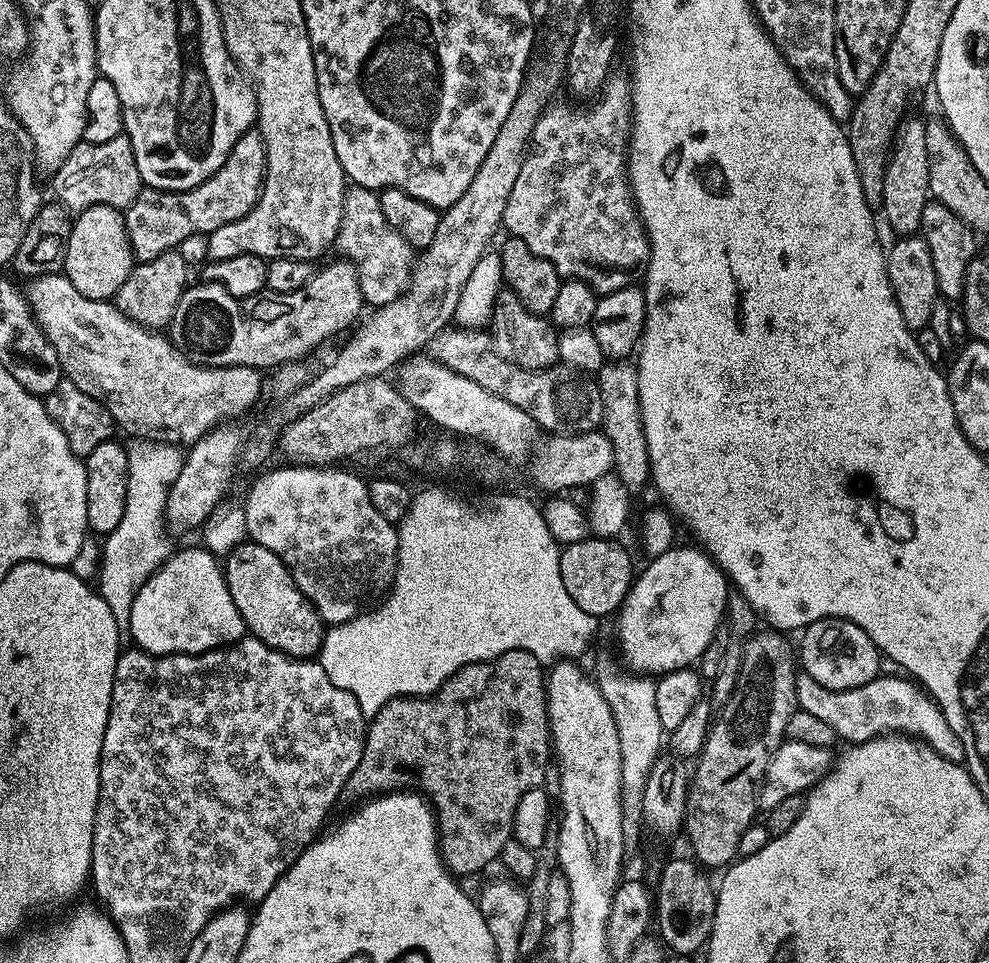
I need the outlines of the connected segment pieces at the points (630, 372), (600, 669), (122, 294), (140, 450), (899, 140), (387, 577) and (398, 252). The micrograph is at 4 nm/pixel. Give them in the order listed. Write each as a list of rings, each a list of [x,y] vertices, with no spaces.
[[[607,361],[596,373],[599,392],[602,394],[602,431],[611,440],[614,450],[613,469],[628,488],[638,490],[649,481],[649,450],[646,446],[645,430],[642,426],[641,400],[638,398],[638,376],[629,361]]]
[[[612,656],[598,657],[594,679],[598,690],[602,690],[602,698],[606,698],[606,706],[610,706],[614,722],[618,726],[618,746],[622,746],[620,801],[626,806],[638,806],[646,790],[646,778],[654,762],[662,754],[660,743],[663,740],[665,743],[666,733],[662,722],[658,722],[658,708],[654,706],[655,683],[647,675],[637,674],[617,660]]]
[[[179,250],[162,252],[152,260],[137,263],[126,278],[126,282],[122,282],[122,286],[117,290],[114,297],[115,306],[118,311],[144,328],[167,329],[172,323],[174,310],[185,288],[189,287],[188,273],[190,267],[183,261]]]
[[[132,438],[126,444],[128,450],[128,493],[126,494],[126,514],[122,514],[122,522],[114,526],[114,530],[107,533],[102,541],[102,555],[99,557],[98,591],[101,598],[110,606],[110,614],[121,622],[130,618],[130,606],[134,606],[134,598],[156,569],[172,555],[174,545],[170,535],[169,525],[165,521],[167,510],[167,496],[179,471],[184,464],[185,453],[175,444],[163,444],[157,440],[141,440]]]
[[[912,116],[897,123],[888,153],[884,185],[882,186],[882,213],[884,220],[896,231],[897,237],[914,236],[920,231],[922,210],[930,202],[930,162],[926,154],[926,130],[928,124]]]
[[[279,466],[273,472],[268,472],[265,476],[260,476],[252,484],[252,489],[248,492],[248,497],[244,500],[244,509],[242,515],[244,518],[244,526],[247,535],[250,537],[251,543],[266,546],[266,550],[270,550],[274,555],[279,556],[281,561],[290,569],[293,580],[296,581],[297,588],[310,601],[312,607],[316,611],[316,615],[321,621],[328,626],[342,626],[346,621],[359,616],[362,609],[371,600],[379,601],[391,589],[394,578],[396,577],[396,559],[398,558],[398,531],[397,525],[390,523],[386,518],[382,518],[382,514],[378,514],[378,510],[374,510],[374,502],[370,502],[370,494],[368,493],[368,485],[362,479],[359,480],[355,476],[355,471],[341,470],[336,466],[327,468],[306,468],[303,466]]]
[[[364,190],[361,196],[345,199],[344,220],[340,224],[340,233],[336,244],[341,248],[343,259],[356,267],[360,278],[360,289],[364,303],[379,306],[394,302],[409,289],[414,275],[414,249],[386,222],[382,214],[379,195],[372,190]]]

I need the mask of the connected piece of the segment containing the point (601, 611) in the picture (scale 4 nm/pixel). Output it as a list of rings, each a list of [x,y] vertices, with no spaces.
[[[589,538],[563,546],[560,554],[562,586],[566,586],[566,594],[574,598],[582,611],[597,618],[608,616],[611,612],[613,615],[619,609],[634,579],[628,552],[616,543],[615,539]]]

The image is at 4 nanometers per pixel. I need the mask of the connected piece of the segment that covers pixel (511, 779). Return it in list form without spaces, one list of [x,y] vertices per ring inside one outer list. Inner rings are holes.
[[[510,650],[496,660],[459,668],[431,696],[392,700],[382,706],[367,725],[362,758],[344,783],[343,799],[359,801],[420,784],[419,791],[434,809],[440,857],[448,871],[457,878],[482,871],[491,860],[499,857],[502,846],[513,839],[514,810],[518,810],[522,794],[545,783],[544,767],[550,764],[545,683],[545,669],[534,654],[526,650]]]

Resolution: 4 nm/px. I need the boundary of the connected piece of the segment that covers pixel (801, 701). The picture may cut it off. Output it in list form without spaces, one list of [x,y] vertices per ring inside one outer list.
[[[799,671],[795,675],[795,705],[829,724],[837,737],[841,741],[848,741],[848,744],[855,746],[897,734],[919,740],[948,761],[963,763],[962,742],[951,730],[945,715],[931,696],[907,677],[884,675],[878,674],[870,682],[850,690],[834,691],[814,681],[808,672]]]

